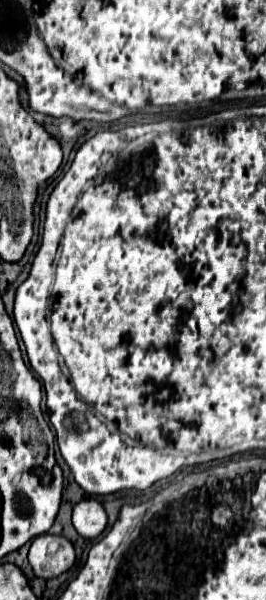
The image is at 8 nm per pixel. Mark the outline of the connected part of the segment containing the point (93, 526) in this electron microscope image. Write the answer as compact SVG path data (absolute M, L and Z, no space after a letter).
M86 499L74 505L72 523L82 537L96 539L108 525L108 513L100 501Z

